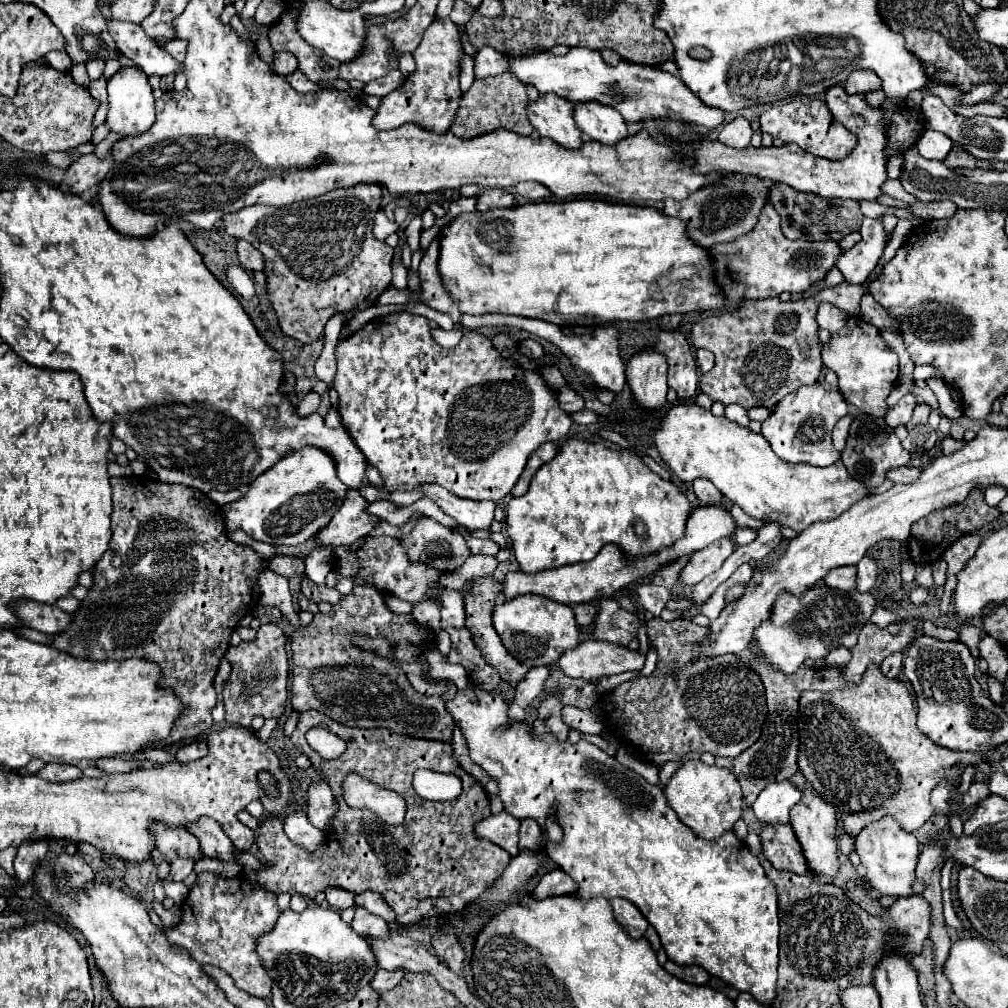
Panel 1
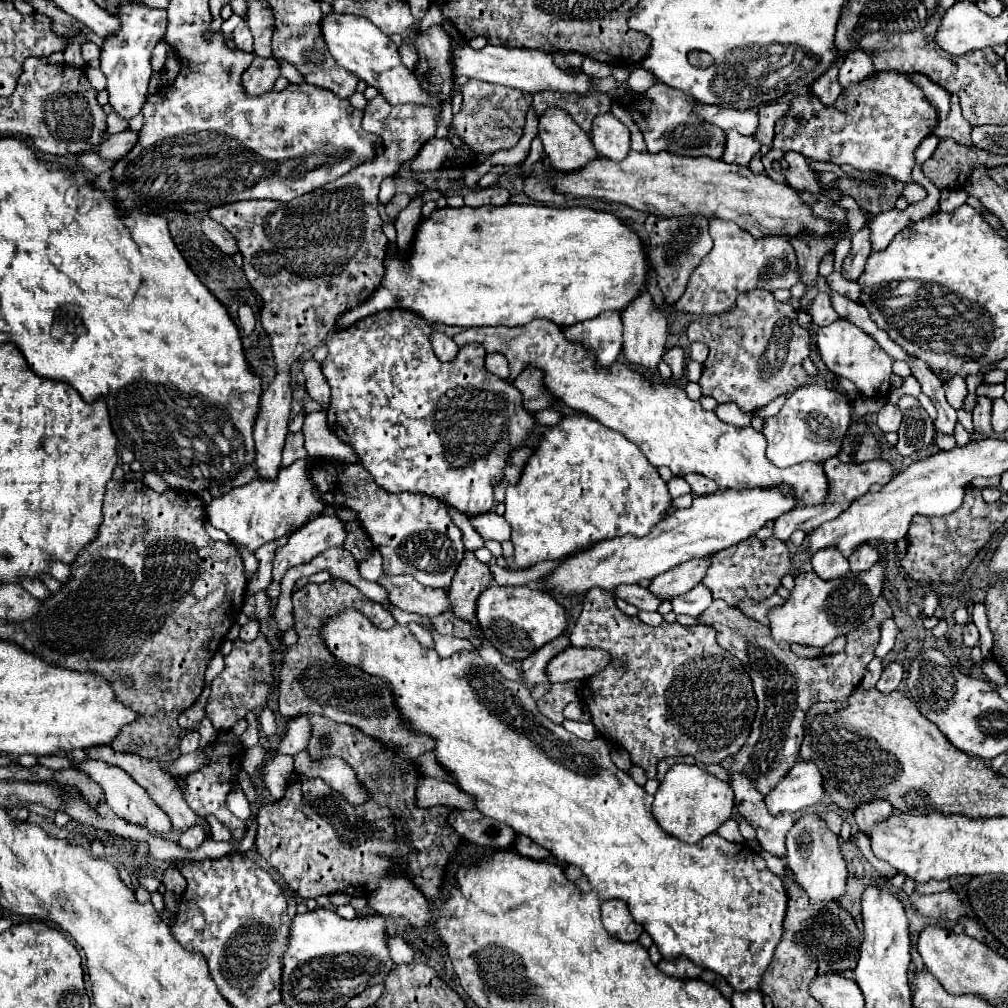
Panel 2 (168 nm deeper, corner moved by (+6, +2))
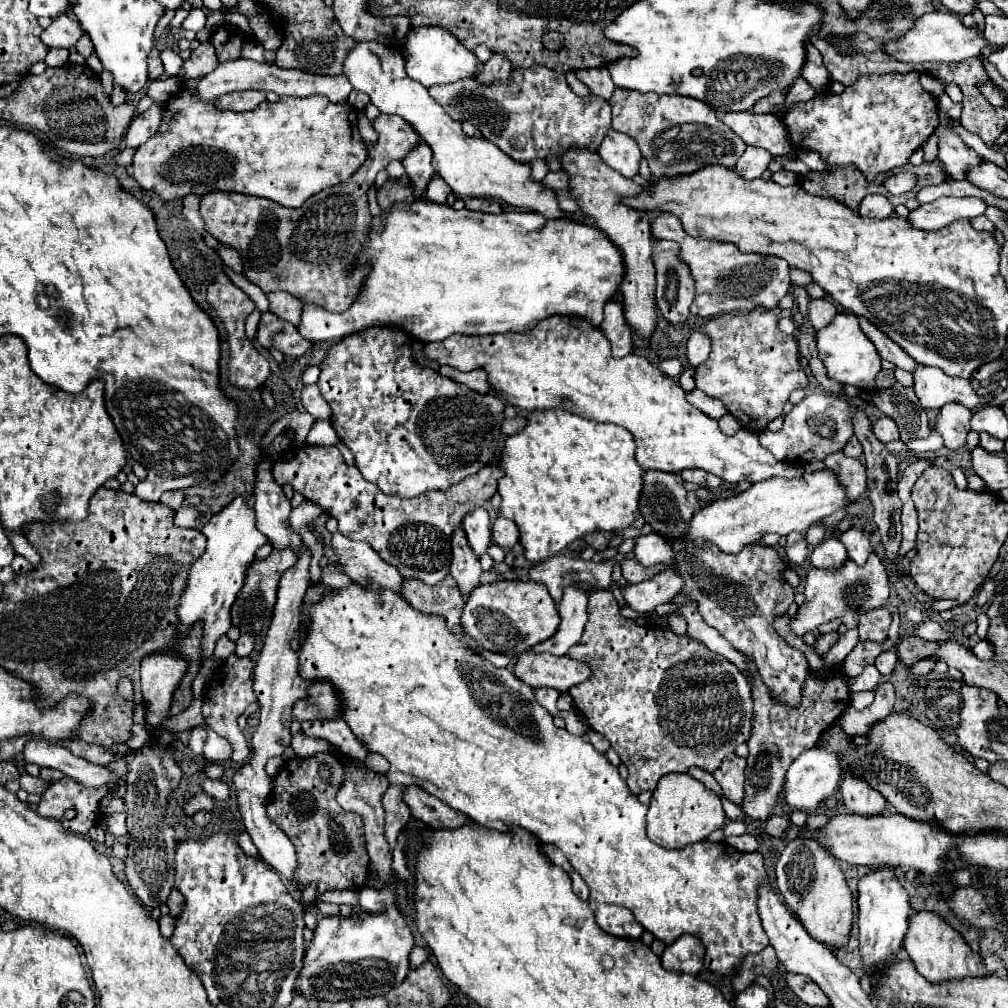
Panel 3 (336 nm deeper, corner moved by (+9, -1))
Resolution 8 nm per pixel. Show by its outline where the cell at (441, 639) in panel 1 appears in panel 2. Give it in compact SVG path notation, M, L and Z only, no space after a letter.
M345 610L343 614L327 620L325 626L323 626L323 640L329 644L329 650L339 660L343 660L347 664L355 664L355 666L367 670L369 674L381 676L387 684L391 684L391 690L395 694L395 702L397 702L403 718L411 726L411 730L417 732L417 734L429 734L429 736L433 736L437 740L437 748L435 748L437 760L447 770L451 770L457 776L457 782L459 782L463 792L475 796L479 812L483 812L489 818L495 818L495 820L511 826L517 834L529 836L533 842L537 842L539 846L549 850L551 858L555 858L559 864L577 866L587 876L591 888L597 890L601 902L613 900L613 898L619 898L619 900L627 902L635 922L639 922L649 932L649 936L653 938L653 942L659 948L659 954L663 958L671 960L671 958L685 956L691 962L695 962L697 966L703 966L707 970L713 970L713 972L721 974L737 992L759 990L761 976L767 970L767 966L769 966L769 962L773 958L775 946L781 940L783 918L785 918L785 908L787 908L787 894L785 894L781 878L767 870L767 866L763 864L763 858L759 858L759 854L751 852L749 846L745 846L745 844L735 844L735 842L729 842L729 840L721 838L717 832L705 836L699 844L685 844L679 838L673 838L671 834L663 832L659 828L659 822L653 818L653 812L651 812L653 796L649 796L643 790L643 786L635 784L633 778L627 772L619 770L611 762L611 758L609 758L609 742L605 738L595 738L591 742L585 742L585 740L579 740L577 736L573 736L571 732L567 732L563 726L553 724L549 718L539 714L539 710L535 706L535 700L533 700L529 688L523 682L507 680L493 666L489 666L485 660L481 660L479 656L475 656L471 652L457 652L457 654L453 654L449 658L441 658L435 650L423 648L415 640L415 636L407 630L407 626L399 626L397 624L391 630L379 630L379 628L371 626L371 622L363 614L359 614L357 610Z

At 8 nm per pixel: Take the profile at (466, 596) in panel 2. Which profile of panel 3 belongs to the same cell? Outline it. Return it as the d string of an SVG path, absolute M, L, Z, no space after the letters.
M458 527L452 533L452 565L450 565L450 575L456 579L460 585L460 591L464 597L480 585L480 561L478 557L468 549L468 539L464 537L464 529Z

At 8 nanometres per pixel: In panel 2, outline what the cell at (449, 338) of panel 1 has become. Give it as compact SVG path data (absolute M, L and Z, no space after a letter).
M539 318L523 326L468 328L453 336L453 340L457 346L479 342L489 354L503 354L511 366L511 382L527 364L537 364L537 368L545 372L545 388L561 402L621 432L629 442L635 442L655 466L669 466L675 476L697 472L715 480L723 490L789 486L801 504L825 502L829 480L823 464L803 462L785 470L777 468L767 460L765 436L755 428L739 428L719 420L715 412L703 410L699 402L689 400L683 388L675 384L651 384L639 372L633 372L629 364L617 362L611 370L599 368L591 354L579 350L579 346L571 346L571 342L563 338L561 328L551 320Z

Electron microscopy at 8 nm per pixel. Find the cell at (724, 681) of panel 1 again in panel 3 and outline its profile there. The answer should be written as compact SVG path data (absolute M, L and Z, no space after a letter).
M592 591L588 597L588 623L582 639L568 651L570 659L584 661L592 669L592 677L568 693L574 705L584 713L590 727L602 733L628 767L628 787L634 795L654 791L660 777L672 771L686 773L690 767L700 767L714 773L720 761L734 753L740 743L746 743L752 727L752 693L748 679L736 665L712 653L700 641L686 635L674 635L658 625L636 625L620 615L616 599L610 591Z

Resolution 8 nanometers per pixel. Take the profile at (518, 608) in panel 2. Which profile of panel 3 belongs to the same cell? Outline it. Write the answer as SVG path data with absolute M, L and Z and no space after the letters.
M512 579L476 587L466 599L460 623L464 633L470 635L482 649L516 657L518 653L530 651L534 645L552 637L558 629L560 617L556 603L552 601L548 589L542 583L530 579L528 581Z

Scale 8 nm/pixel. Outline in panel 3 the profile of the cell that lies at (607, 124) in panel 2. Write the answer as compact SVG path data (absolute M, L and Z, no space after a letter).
M608 131L608 137L602 141L598 155L620 175L632 179L638 175L638 165L642 159L642 153L636 145L636 141L632 141L632 137L616 133L616 131Z

